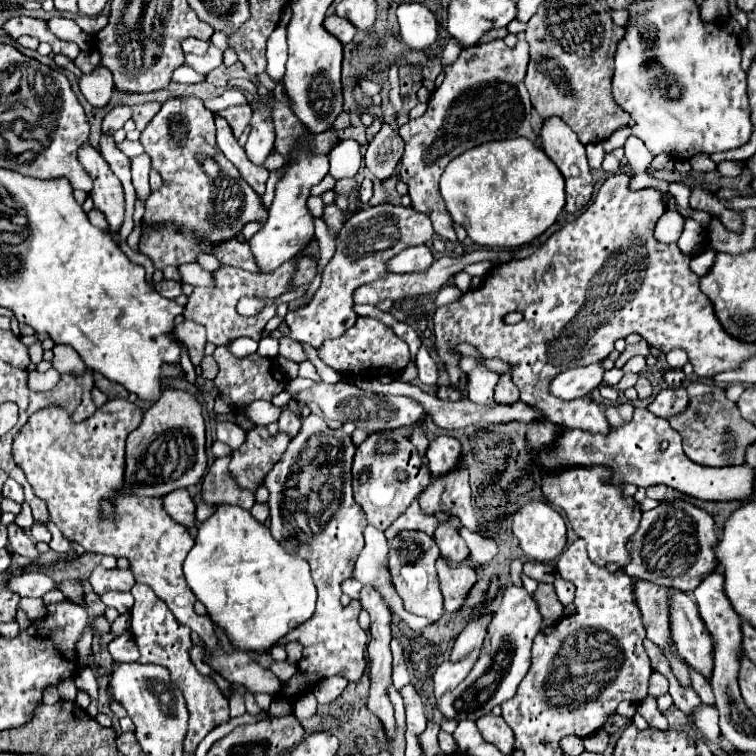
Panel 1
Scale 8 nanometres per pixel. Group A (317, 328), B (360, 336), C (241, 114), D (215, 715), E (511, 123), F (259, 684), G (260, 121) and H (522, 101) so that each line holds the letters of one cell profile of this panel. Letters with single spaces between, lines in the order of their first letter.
A
B
C
D
E H
F
G

